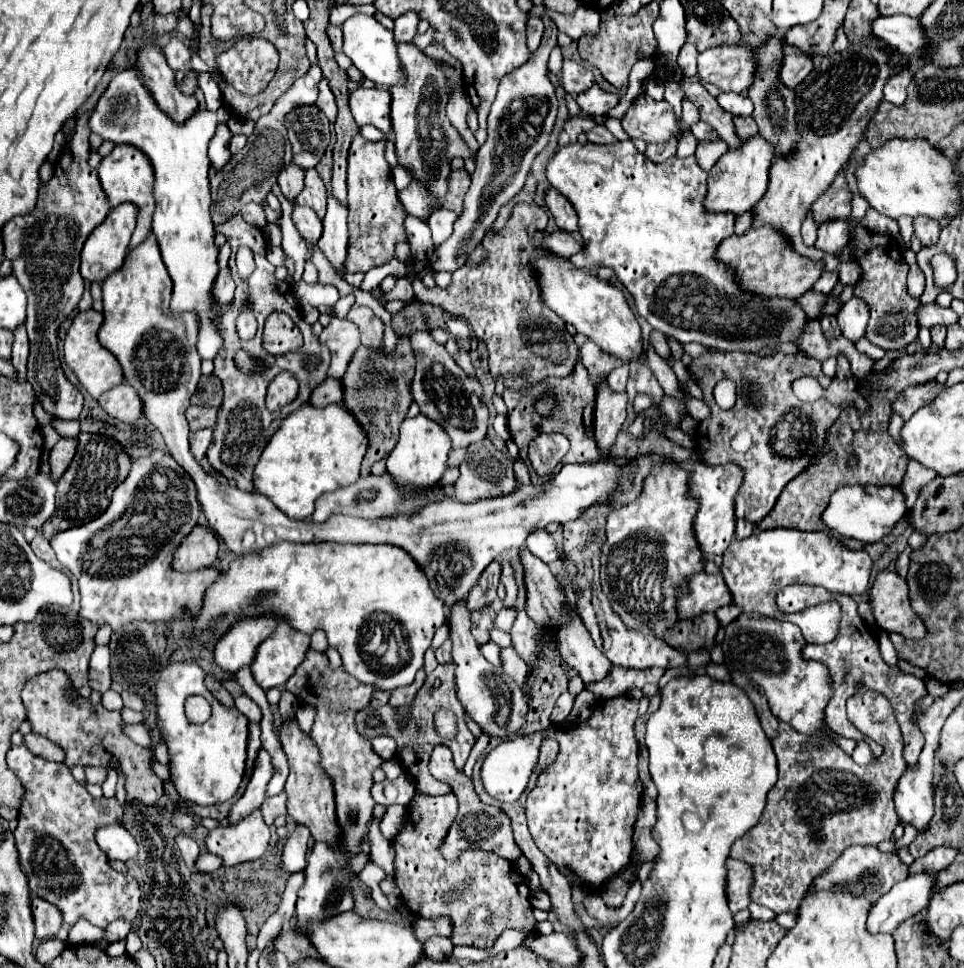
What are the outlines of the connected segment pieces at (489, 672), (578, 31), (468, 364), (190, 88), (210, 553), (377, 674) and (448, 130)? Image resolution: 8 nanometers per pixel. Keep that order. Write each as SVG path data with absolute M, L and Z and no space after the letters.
M463 603L453 605L451 617L451 639L453 639L453 665L455 665L455 683L457 683L457 699L465 707L465 713L479 725L481 733L487 737L511 737L519 735L527 721L527 699L521 693L521 687L515 679L507 677L507 673L499 667L493 667L479 651L473 635L469 611Z
M581 5L575 13L571 15L561 15L557 11L549 11L549 17L555 19L559 31L567 33L571 39L581 39L585 33L597 33L601 17L595 7Z
M460 349L455 357L457 364L465 371L468 377L476 378L476 371L469 357L469 352Z
M187 71L187 75L185 75L185 79L181 81L181 83L177 83L179 85L179 89L185 93L185 95L193 95L195 93L195 89L197 89L197 71Z
M197 525L183 539L183 543L175 549L171 567L175 571L181 571L181 573L205 569L217 559L217 551L219 551L217 535L213 531Z
M283 541L283 543L277 543L277 545L265 547L263 551L255 551L255 553L249 553L249 555L243 555L243 557L237 557L235 561L231 561L229 569L225 573L221 573L219 579L211 587L207 587L205 597L203 597L203 605L195 613L195 617L191 621L191 639L195 639L201 647L207 647L207 643L217 643L225 635L225 631L229 631L237 621L247 619L247 617L263 617L263 615L279 617L279 619L287 621L291 629L301 631L305 635L311 635L317 629L325 631L325 635L329 639L329 645L337 647L337 651L343 657L343 667L351 675L355 675L363 683L373 685L375 689L389 691L389 689L397 689L397 687L405 687L405 685L413 683L415 673L423 667L423 655L429 649L435 631L445 621L445 607L443 607L443 601L433 595L433 591L431 591L423 571L419 569L419 565L399 547L393 547L393 545L341 545L341 543L307 543L307 545L303 545L303 543Z
M413 43L399 45L399 63L407 73L407 83L403 87L391 89L391 125L395 133L395 153L399 165L411 173L413 181L423 183L423 187L435 193L435 197L441 201L447 193L447 175L451 175L451 161L455 157L469 157L467 143L463 141L459 131L445 119L445 81L451 79L453 87L457 87L457 81L461 81L461 71L451 65L439 67Z

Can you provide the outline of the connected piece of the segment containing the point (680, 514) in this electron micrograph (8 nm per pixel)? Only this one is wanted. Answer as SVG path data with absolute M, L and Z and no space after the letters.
M657 461L657 465L653 467L651 475L645 479L645 485L643 485L643 493L637 497L637 501L629 503L629 505L623 505L621 509L613 509L609 515L607 515L607 539L601 547L601 589L603 593L611 599L611 607L623 617L625 625L629 629L639 629L641 633L651 633L651 635L663 635L667 631L667 625L675 625L677 623L677 613L675 613L675 589L679 589L685 579L689 575L695 575L699 571L703 571L703 565L701 565L701 553L699 553L699 547L695 543L695 535L693 535L693 517L695 517L695 509L697 509L697 501L695 499L687 499L687 491L689 491L689 473L673 463L673 461Z

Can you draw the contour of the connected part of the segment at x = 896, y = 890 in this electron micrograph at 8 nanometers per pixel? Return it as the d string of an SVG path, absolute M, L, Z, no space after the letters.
M927 873L911 875L899 881L887 895L883 895L869 911L869 933L893 933L899 923L911 919L929 905L935 877Z

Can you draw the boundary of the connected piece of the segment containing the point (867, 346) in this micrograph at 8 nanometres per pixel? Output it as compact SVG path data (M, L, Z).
M861 339L857 345L857 351L861 351L861 353L865 353L865 355L869 355L869 357L875 357L875 359L881 359L883 355L885 355L885 351L881 349L881 347L875 347L871 341L867 341L867 339Z

